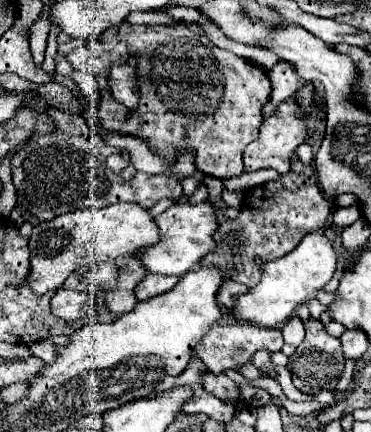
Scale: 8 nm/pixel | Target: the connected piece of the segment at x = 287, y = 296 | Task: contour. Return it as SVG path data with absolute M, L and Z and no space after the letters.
M308 233L294 251L290 251L282 259L264 265L260 283L252 287L246 295L236 297L234 317L252 321L254 325L262 327L278 327L296 313L298 305L314 299L316 291L328 285L336 265L338 265L338 253L334 249L334 241L322 233Z

